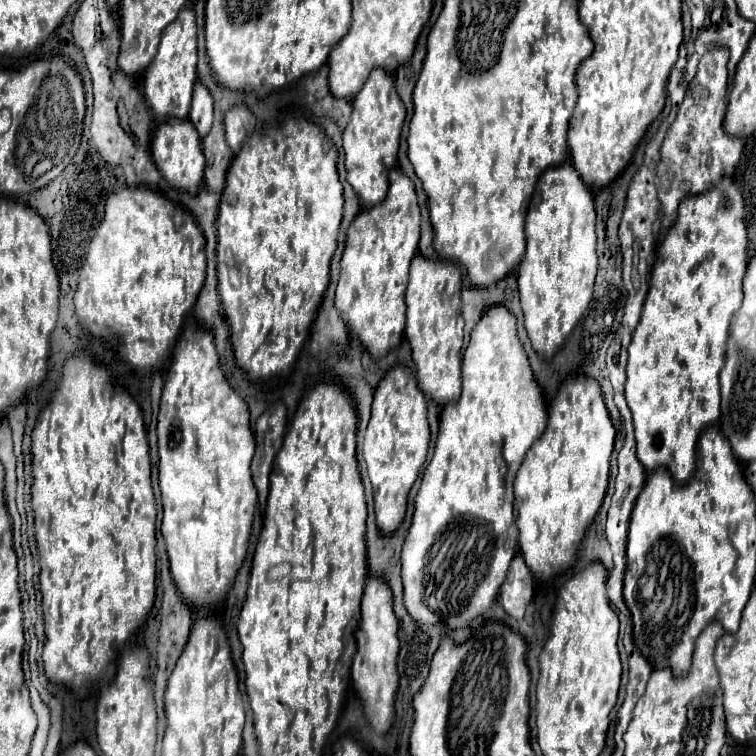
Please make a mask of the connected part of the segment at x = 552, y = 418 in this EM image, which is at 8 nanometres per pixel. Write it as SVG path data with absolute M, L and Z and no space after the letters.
M567 376L549 406L547 428L529 448L515 478L515 520L519 528L519 550L537 580L545 580L575 562L575 552L593 522L609 484L609 460L615 430L605 408L601 386L589 376Z

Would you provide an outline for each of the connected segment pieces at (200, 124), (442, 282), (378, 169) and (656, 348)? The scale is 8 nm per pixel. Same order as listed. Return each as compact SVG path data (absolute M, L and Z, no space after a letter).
M199 78L193 88L193 102L189 110L189 120L195 124L199 136L205 136L211 130L213 122L213 96L207 92L205 84L199 84Z
M415 254L409 270L405 304L407 304L405 336L413 348L419 388L441 406L453 402L461 394L463 316L461 316L459 268L455 264L437 264L433 260L427 260L423 254Z
M373 68L361 92L351 100L353 112L343 130L343 150L347 180L359 194L365 208L379 204L387 194L387 172L397 166L397 150L401 126L405 120L405 106L397 94L395 80L389 72Z
M729 176L707 192L687 196L679 204L673 224L659 242L659 256L651 270L651 288L629 344L625 400L633 414L637 458L645 470L667 468L677 482L691 478L699 432L719 418L719 370L723 366L729 320L743 300L741 280L747 266L747 226L743 218L743 196Z

